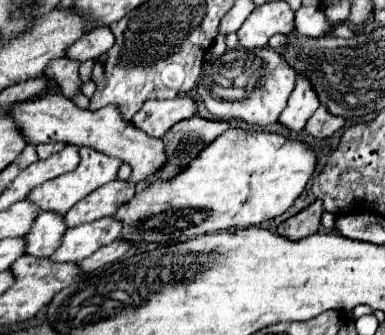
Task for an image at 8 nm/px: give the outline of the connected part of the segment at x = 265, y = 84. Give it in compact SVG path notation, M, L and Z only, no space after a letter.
M263 47L259 51L225 51L219 59L211 61L203 79L197 83L197 91L207 107L219 119L243 119L259 127L275 123L281 111L287 107L287 99L295 87L295 69L273 49Z

